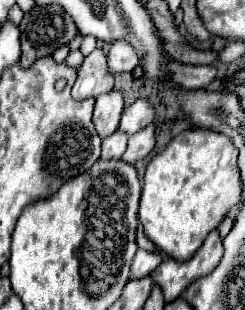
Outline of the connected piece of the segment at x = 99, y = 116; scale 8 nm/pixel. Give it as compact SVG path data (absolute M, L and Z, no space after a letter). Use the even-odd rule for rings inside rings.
M113 89L111 93L99 95L95 101L95 113L93 113L93 123L97 127L97 133L101 137L107 137L117 131L119 127L119 117L123 113L123 93Z

